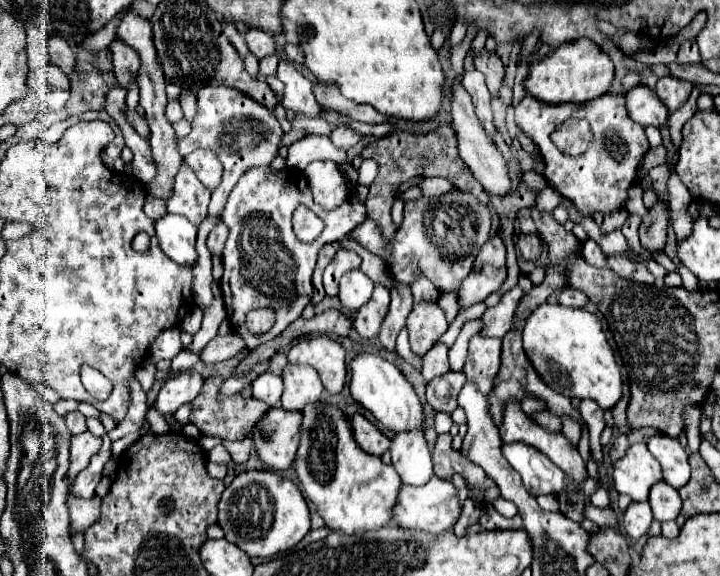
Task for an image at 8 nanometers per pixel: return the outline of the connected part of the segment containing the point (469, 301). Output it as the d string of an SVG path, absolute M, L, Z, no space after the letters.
M493 235L481 249L473 263L473 271L461 281L459 289L459 309L465 311L471 305L487 299L493 291L497 291L507 279L505 267L505 245Z

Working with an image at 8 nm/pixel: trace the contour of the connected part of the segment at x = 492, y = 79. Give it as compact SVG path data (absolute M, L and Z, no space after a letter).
M481 53L475 57L475 69L485 75L491 97L497 97L497 93L503 85L503 77L505 77L505 67L503 67L501 59L493 57L491 53Z

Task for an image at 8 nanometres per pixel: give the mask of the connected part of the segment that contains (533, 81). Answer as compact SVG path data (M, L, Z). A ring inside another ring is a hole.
M577 39L571 43L559 45L545 59L529 65L529 73L523 79L525 93L535 99L543 99L543 103L583 103L595 99L609 91L613 81L613 63L607 53L603 53L591 39Z

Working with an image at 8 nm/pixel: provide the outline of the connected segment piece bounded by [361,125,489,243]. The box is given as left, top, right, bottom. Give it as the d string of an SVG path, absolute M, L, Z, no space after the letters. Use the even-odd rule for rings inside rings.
M441 125L429 133L407 133L407 131L395 131L375 143L371 143L369 147L363 149L363 159L373 157L379 161L381 173L375 179L375 183L369 187L369 195L365 201L367 207L367 217L373 219L379 227L381 227L381 235L387 243L393 241L395 235L395 225L391 221L391 205L395 201L395 191L401 183L413 179L413 177L449 177L451 183L455 183L457 189L461 189L463 193L471 193L473 197L477 197L483 205L489 205L489 195L485 193L485 189L481 187L481 183L477 183L473 179L473 173L469 171L469 167L461 161L459 153L457 153L457 143L455 143L455 131L451 129L451 125ZM381 191L391 191L393 195L389 197L379 197Z

